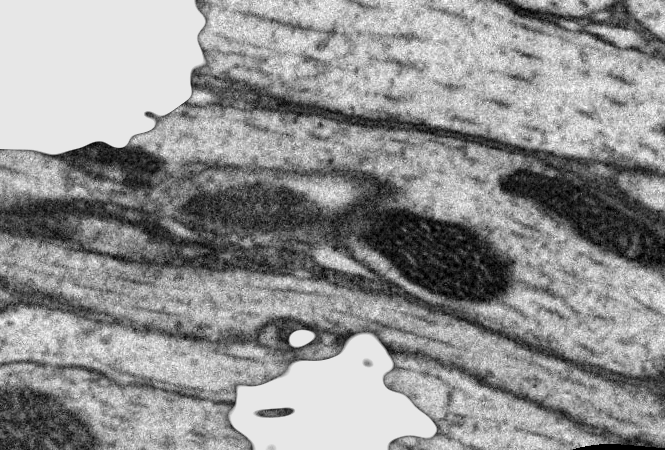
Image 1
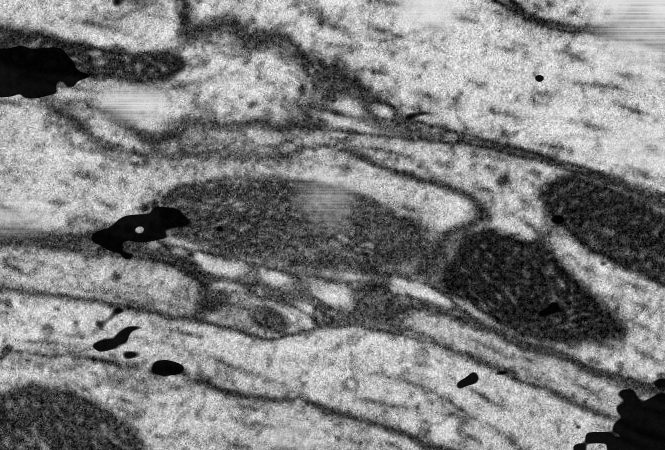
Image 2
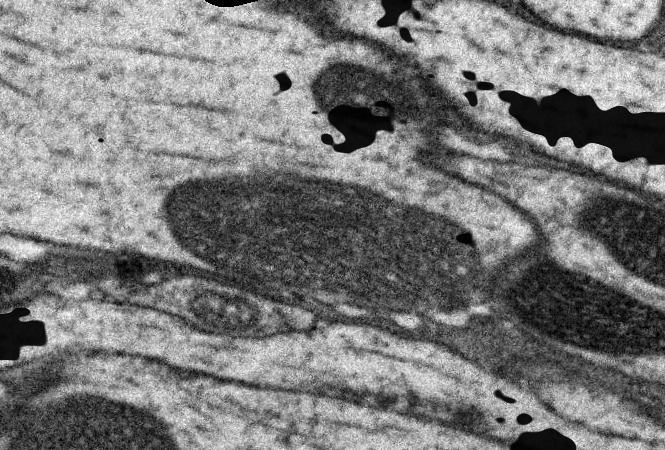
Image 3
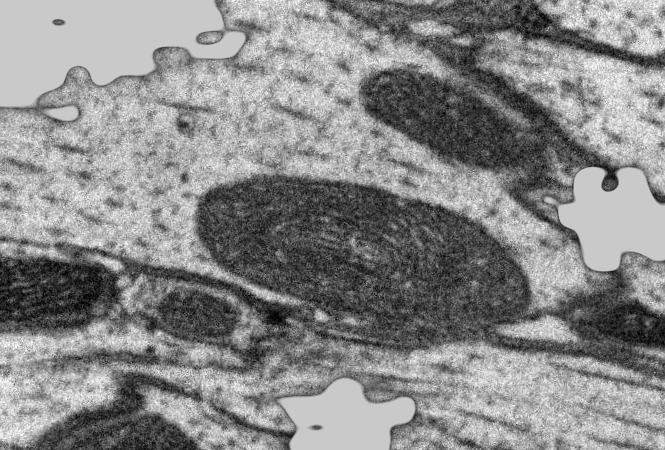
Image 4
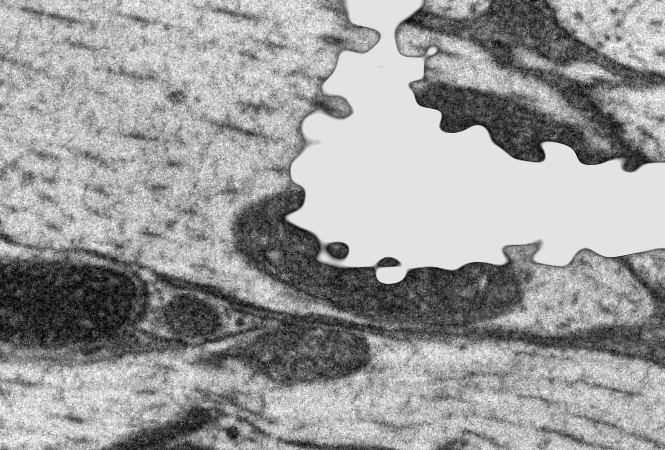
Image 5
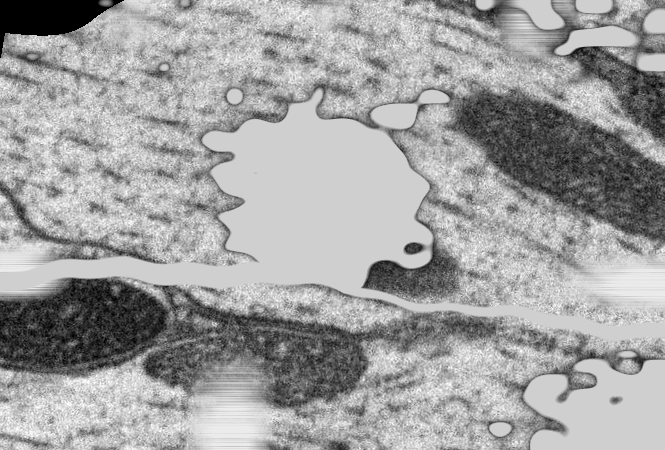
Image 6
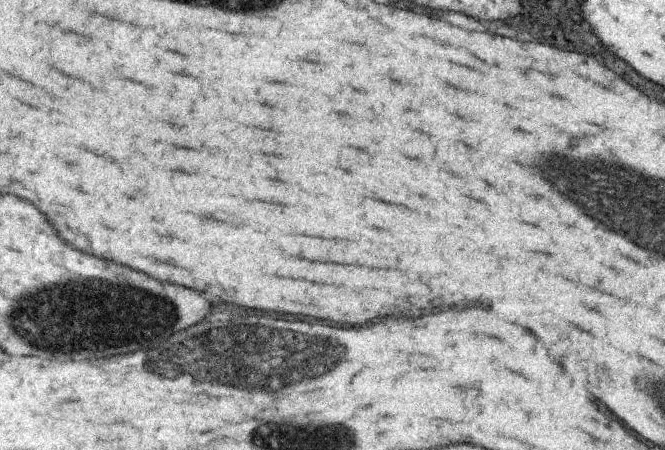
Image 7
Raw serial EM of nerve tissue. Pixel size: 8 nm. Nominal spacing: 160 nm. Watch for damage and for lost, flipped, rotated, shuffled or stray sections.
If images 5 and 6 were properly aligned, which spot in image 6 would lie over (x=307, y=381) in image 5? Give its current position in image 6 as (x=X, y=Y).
(x=307, y=391)

